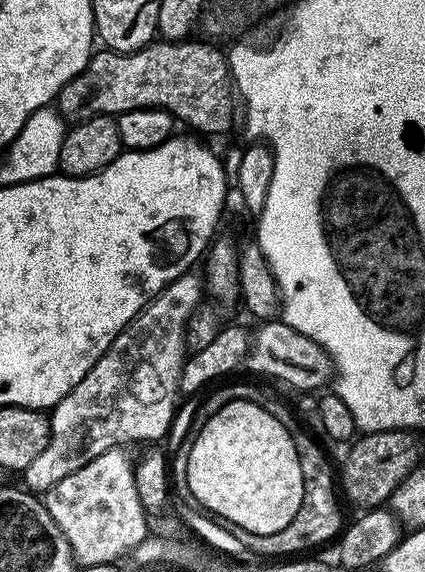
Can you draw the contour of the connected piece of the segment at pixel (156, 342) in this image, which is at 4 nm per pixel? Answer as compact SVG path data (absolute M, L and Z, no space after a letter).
M189 271L170 282L116 336L98 363L86 371L82 383L52 406L50 439L42 455L22 471L22 485L29 493L47 493L54 483L62 483L66 475L74 475L87 461L98 459L106 451L131 446L131 441L160 443L167 435L180 393L188 320L202 304L202 281L194 274Z

